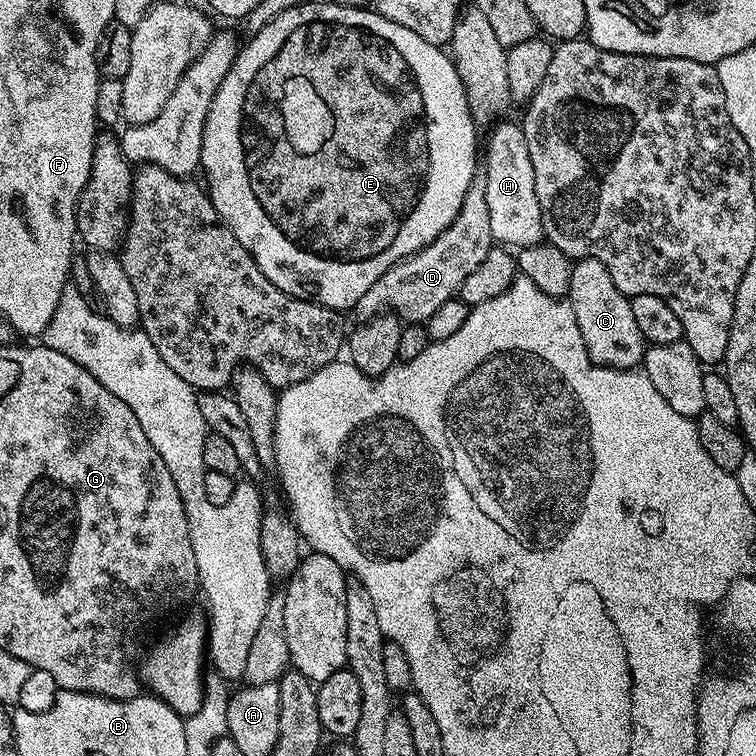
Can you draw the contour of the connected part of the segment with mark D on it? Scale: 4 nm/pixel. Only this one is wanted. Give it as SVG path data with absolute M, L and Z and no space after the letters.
M477 178L466 190L466 198L462 200L454 222L450 222L450 226L446 226L446 230L442 230L434 242L390 266L390 270L386 270L386 274L382 274L382 278L378 278L378 282L374 282L374 286L370 286L362 298L358 298L354 309L355 319L363 322L387 310L408 324L423 325L432 317L434 310L442 306L442 302L453 299L459 293L462 282L466 282L466 278L482 263L482 258L486 258L493 246L486 186L483 179Z

